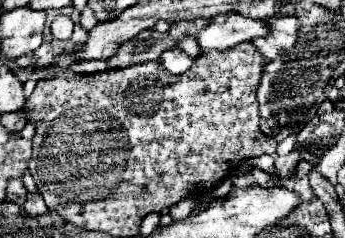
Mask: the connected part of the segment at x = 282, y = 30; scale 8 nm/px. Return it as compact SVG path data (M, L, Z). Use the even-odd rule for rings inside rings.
M271 16L265 18L265 24L269 28L267 36L253 38L253 46L267 58L275 58L275 54L283 54L295 46L295 34L299 30L299 20L293 16Z

